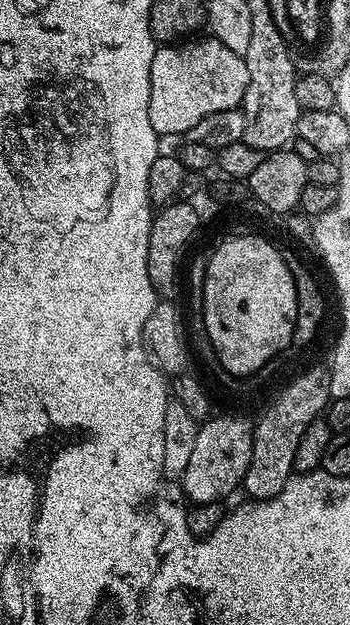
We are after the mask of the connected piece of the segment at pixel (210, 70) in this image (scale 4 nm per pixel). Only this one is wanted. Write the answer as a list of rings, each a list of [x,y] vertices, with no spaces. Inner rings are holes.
[[[194,37],[189,41],[178,41],[173,45],[162,45],[157,48],[152,57],[152,65],[150,66],[150,120],[152,121],[152,129],[157,131],[159,136],[178,135],[181,133],[189,133],[193,129],[196,121],[211,115],[216,111],[233,110],[239,106],[238,103],[250,91],[250,79],[248,69],[245,68],[243,56],[237,55],[232,49],[228,49],[228,45],[224,45],[220,40],[213,37],[205,37],[206,39],[198,39],[202,37]]]

